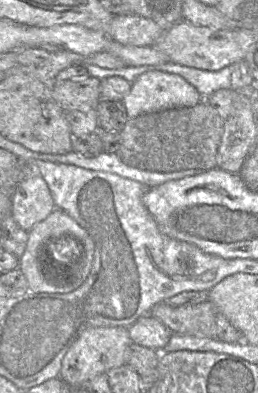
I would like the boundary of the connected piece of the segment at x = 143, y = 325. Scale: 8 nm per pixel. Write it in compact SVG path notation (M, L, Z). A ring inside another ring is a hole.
M147 314L129 326L128 332L132 342L160 352L173 334L160 320Z

